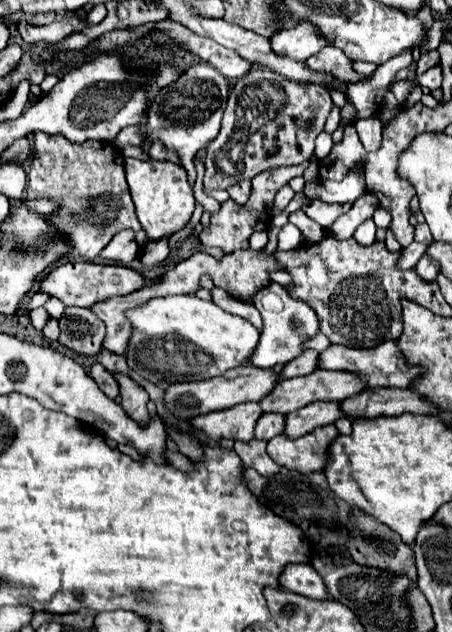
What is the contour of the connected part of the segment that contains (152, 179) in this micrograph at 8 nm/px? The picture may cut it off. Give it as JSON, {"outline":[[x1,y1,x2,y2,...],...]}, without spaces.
{"outline":[[127,158,125,172,127,172,127,182,133,196,137,220,141,222,147,234,147,240,153,242,153,240,169,238,171,234,187,226,195,208,195,198,193,198,191,186,187,182,187,172,183,166,177,166,171,162,159,162,159,160,141,162,135,158]]}

